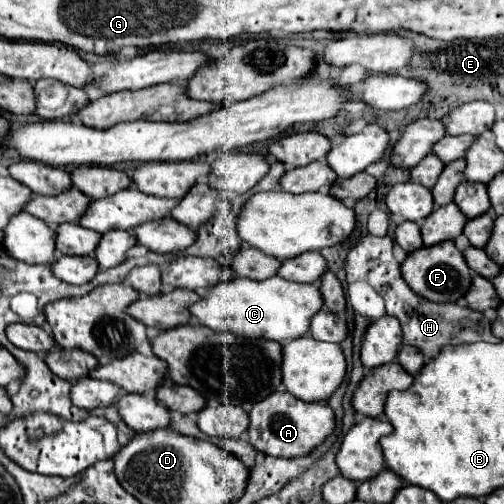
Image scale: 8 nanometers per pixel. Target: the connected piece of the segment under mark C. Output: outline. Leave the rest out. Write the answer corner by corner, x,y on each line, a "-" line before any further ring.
278,275
252,281
252,279
232,279
208,289
198,303
190,307
192,317
214,331
232,331
234,335
250,335
256,339
272,341
292,341
310,335
310,319
322,309
322,293
316,283
302,285
286,281

